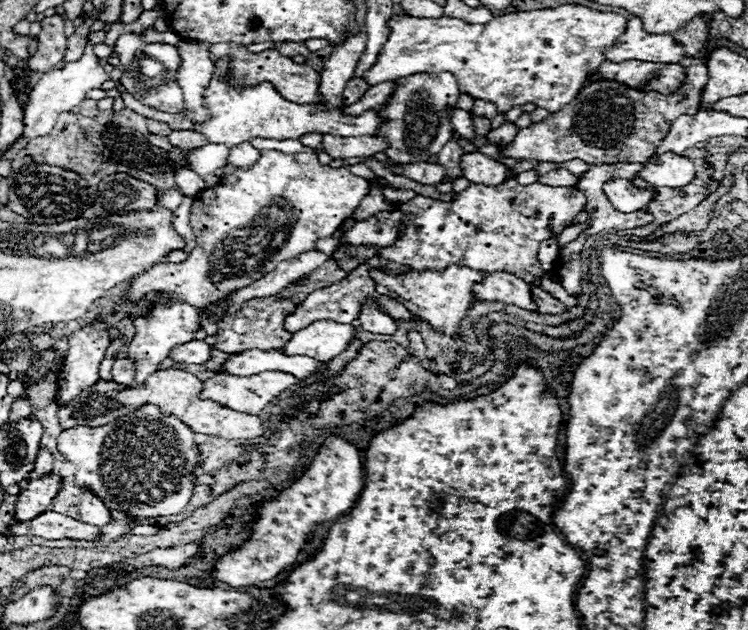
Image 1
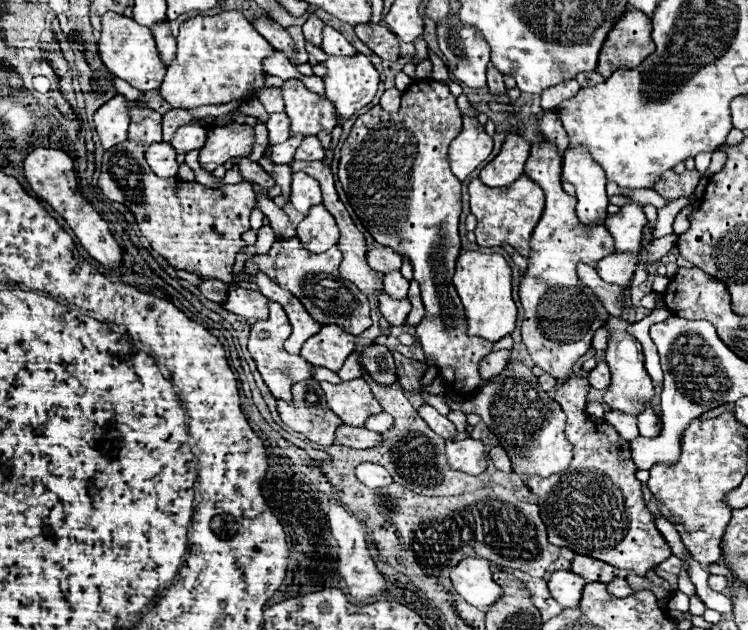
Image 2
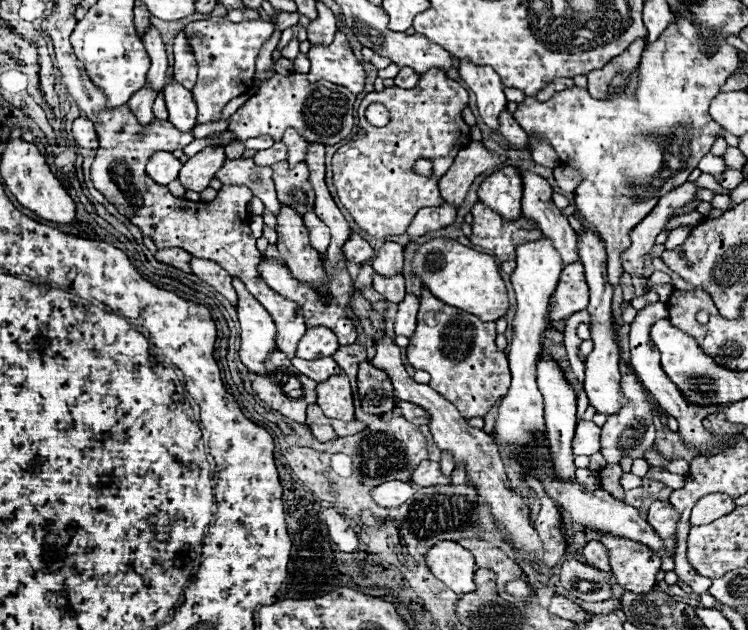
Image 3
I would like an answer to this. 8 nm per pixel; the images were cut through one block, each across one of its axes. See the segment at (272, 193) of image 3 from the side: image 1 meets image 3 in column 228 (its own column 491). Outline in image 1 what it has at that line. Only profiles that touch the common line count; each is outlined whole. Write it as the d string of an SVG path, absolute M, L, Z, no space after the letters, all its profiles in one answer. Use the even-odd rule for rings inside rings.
M468 152L462 154L460 158L460 166L464 172L464 178L470 182L482 182L486 186L498 186L504 184L508 178L508 166L498 164L494 160L490 160L488 156L480 154L480 152Z

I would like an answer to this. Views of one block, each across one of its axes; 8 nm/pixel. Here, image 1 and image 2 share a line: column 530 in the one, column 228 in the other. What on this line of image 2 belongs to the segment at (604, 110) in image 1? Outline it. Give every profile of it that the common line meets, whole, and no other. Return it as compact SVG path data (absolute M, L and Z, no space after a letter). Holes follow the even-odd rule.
M248 124L214 126L206 130L208 140L200 150L200 164L208 172L222 166L230 158L246 158L252 152L254 128Z

